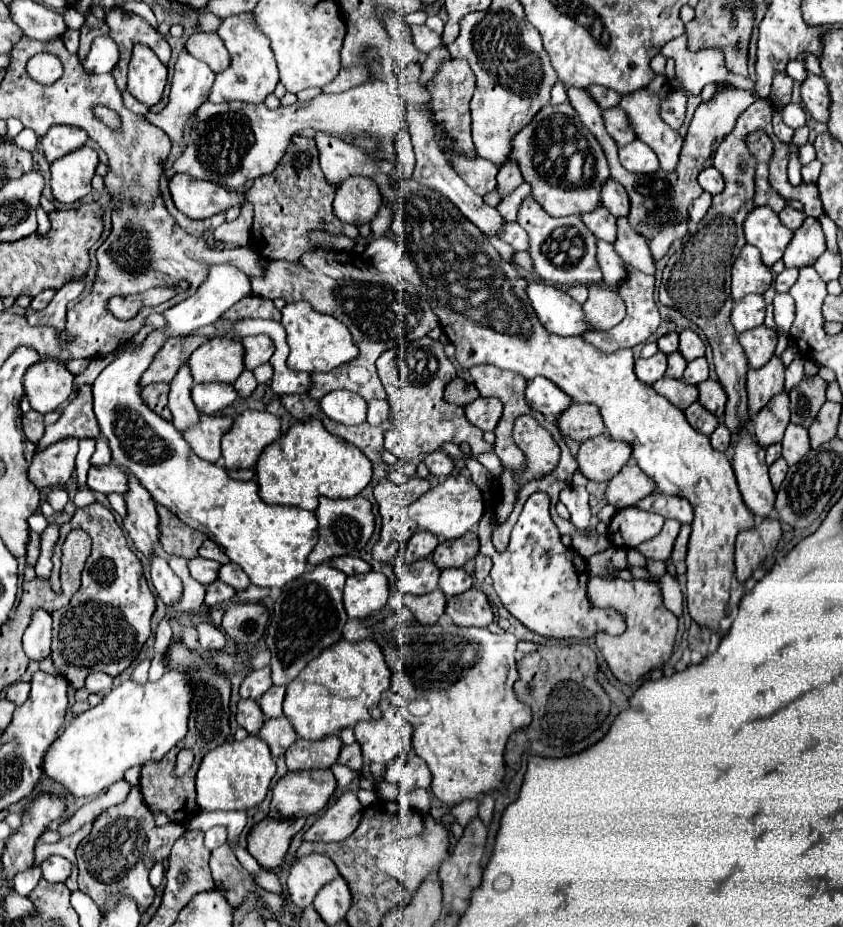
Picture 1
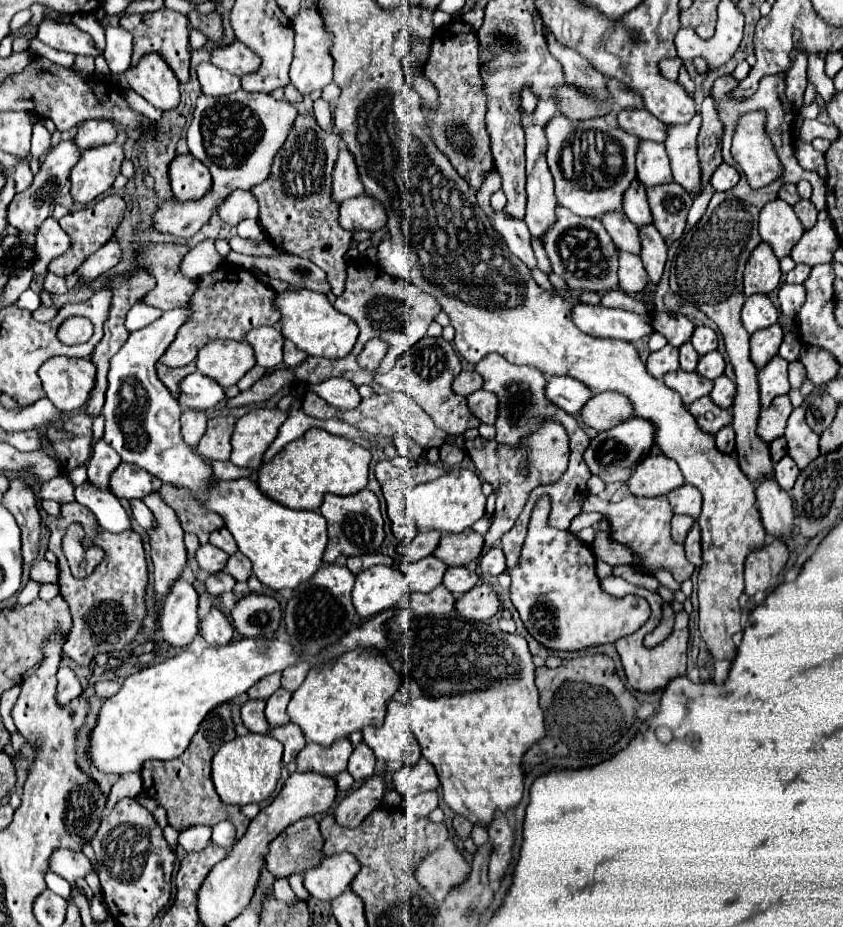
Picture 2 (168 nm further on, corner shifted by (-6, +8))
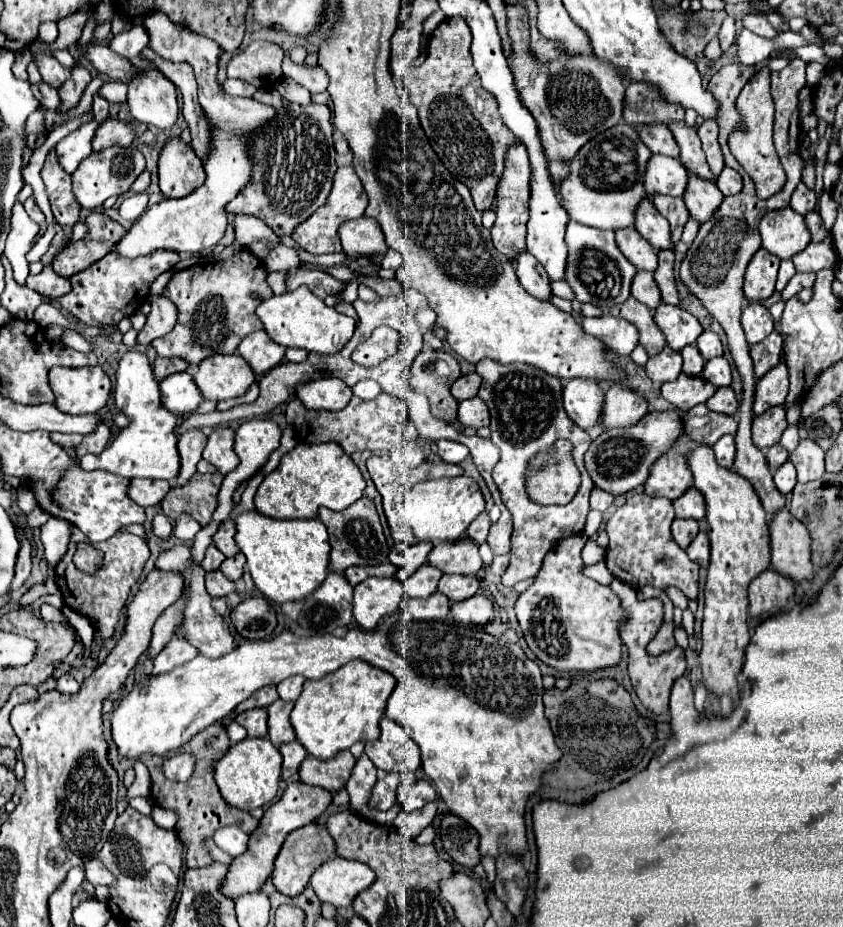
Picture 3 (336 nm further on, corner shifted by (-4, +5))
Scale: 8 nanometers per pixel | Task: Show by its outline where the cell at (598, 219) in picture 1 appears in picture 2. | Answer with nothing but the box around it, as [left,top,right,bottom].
[601,211,641,253]

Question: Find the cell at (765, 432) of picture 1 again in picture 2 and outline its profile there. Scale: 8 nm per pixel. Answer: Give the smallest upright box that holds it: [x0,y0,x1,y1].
[757,395,793,443]

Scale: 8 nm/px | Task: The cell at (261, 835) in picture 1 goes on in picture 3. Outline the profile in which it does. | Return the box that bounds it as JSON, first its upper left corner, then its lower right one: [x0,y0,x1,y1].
[273,824,337,896]

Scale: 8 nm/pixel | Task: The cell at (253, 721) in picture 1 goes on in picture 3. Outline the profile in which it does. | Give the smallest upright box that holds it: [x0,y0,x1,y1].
[235,708,267,738]

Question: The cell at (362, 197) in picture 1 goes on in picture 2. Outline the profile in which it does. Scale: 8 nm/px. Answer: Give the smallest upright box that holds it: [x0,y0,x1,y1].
[339,193,387,231]

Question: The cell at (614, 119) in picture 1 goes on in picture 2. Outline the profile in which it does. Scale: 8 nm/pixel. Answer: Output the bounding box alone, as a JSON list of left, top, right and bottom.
[619,107,665,141]

